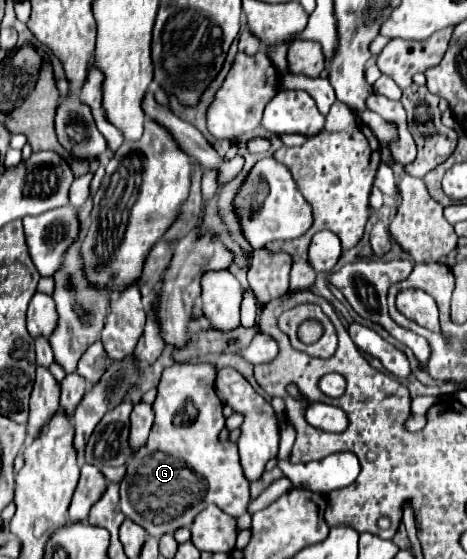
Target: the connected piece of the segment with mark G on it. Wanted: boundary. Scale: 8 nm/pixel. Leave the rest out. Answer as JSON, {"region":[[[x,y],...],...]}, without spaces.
{"region":[[[174,363],[162,373],[160,385],[158,385],[158,397],[154,401],[154,425],[150,431],[150,437],[144,447],[136,451],[136,455],[130,459],[126,467],[126,475],[122,479],[122,499],[120,509],[122,513],[134,521],[136,525],[144,527],[148,535],[160,539],[166,533],[174,533],[180,527],[190,527],[194,517],[206,509],[208,505],[220,507],[224,513],[236,517],[240,529],[250,529],[250,515],[248,515],[248,503],[250,503],[250,483],[244,479],[244,473],[240,471],[240,459],[238,459],[238,445],[220,445],[220,431],[224,429],[238,429],[242,425],[242,413],[232,413],[228,419],[222,415],[222,401],[218,399],[214,391],[214,379],[216,371],[210,363],[200,365],[178,365]]]}

